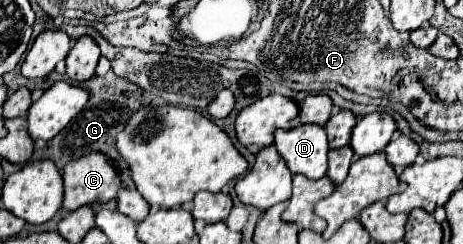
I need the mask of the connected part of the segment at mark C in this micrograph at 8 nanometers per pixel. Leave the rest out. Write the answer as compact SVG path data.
M88 154L80 162L70 162L64 168L64 198L62 208L72 212L94 202L116 198L120 178L104 154Z

